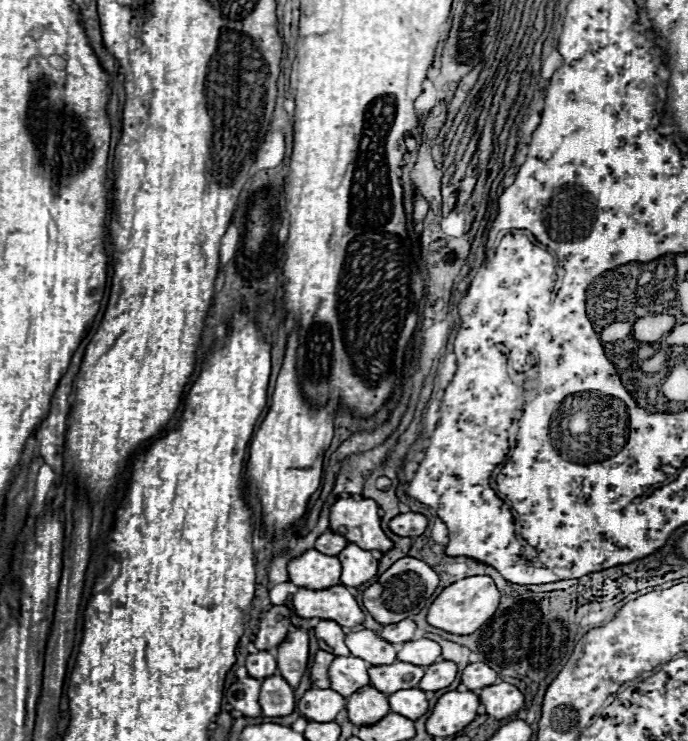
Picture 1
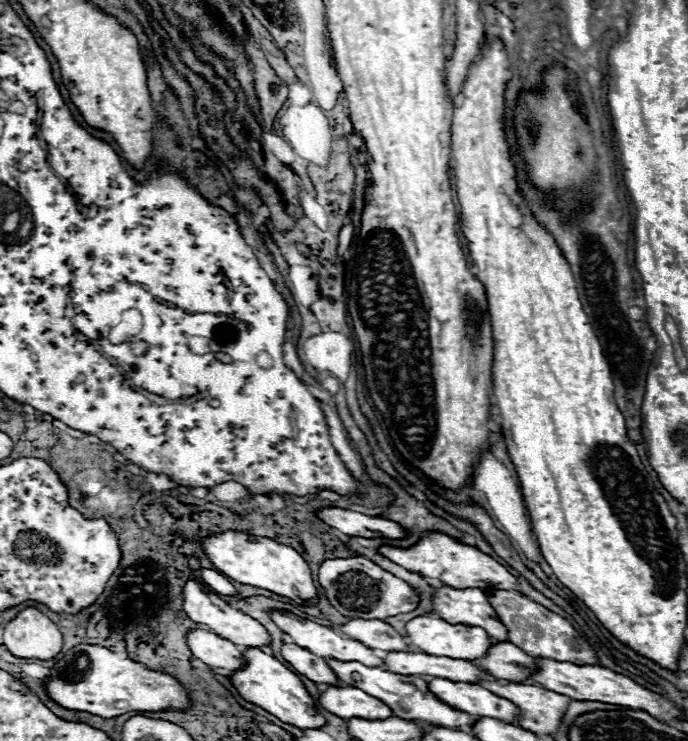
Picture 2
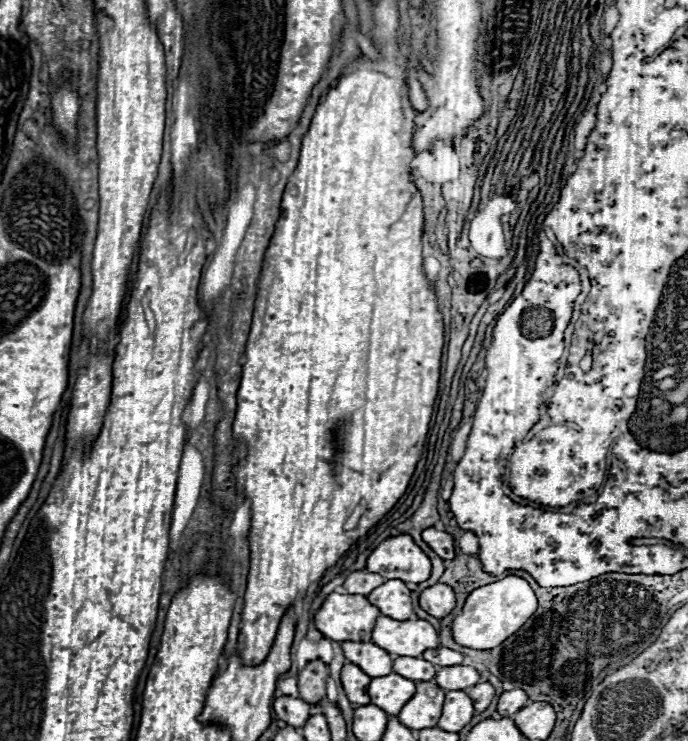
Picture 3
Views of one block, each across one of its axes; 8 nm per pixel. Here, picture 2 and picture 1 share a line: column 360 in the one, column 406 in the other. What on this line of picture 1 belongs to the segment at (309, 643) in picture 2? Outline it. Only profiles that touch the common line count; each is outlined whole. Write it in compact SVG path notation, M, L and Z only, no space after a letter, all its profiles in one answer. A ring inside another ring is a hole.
M420 638L420 640L412 640L408 644L402 644L400 652L398 652L398 660L404 660L406 664L420 664L420 666L428 666L434 664L440 658L440 646L434 640L428 638Z

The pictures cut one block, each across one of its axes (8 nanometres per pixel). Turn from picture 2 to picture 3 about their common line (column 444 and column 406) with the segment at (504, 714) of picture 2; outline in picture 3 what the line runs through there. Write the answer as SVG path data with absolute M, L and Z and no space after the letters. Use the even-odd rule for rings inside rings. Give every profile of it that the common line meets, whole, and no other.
M388 674L380 678L372 678L368 686L370 702L388 712L388 716L398 716L400 708L416 694L416 684L398 674Z

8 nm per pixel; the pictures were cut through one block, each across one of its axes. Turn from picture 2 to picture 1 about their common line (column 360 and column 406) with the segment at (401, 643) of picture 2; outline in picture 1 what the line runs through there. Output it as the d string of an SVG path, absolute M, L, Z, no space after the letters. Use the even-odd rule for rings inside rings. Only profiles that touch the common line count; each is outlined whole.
M406 618L406 620L400 620L398 624L384 626L380 636L390 644L404 644L414 638L414 632L416 632L416 624L410 618Z

